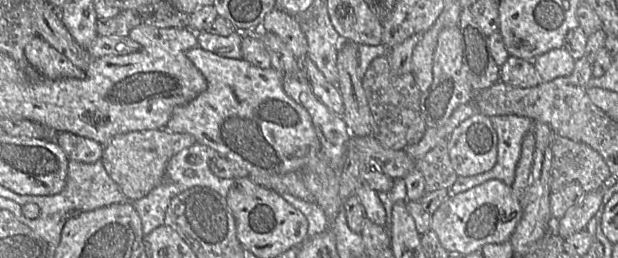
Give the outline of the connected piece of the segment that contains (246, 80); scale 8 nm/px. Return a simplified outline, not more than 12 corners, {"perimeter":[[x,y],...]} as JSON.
{"perimeter":[[198,46],[207,87],[164,129],[248,176],[299,173],[331,224],[323,155],[283,74]]}

